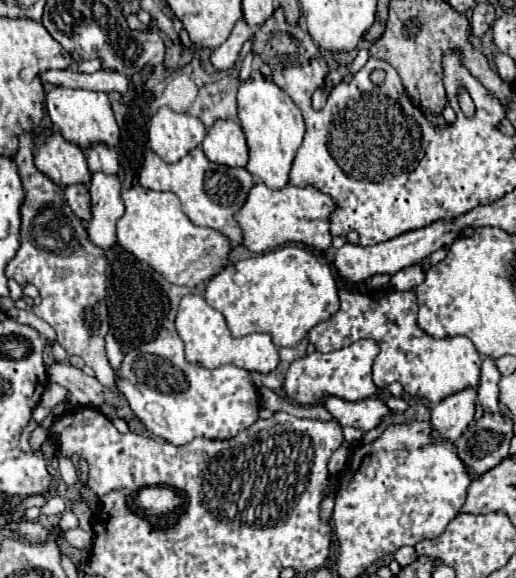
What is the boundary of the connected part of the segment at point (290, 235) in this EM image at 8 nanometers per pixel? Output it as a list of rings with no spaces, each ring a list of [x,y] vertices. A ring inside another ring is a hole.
[[[256,183],[250,189],[242,209],[234,215],[234,219],[242,229],[244,245],[252,253],[272,251],[286,243],[304,243],[308,247],[326,251],[332,241],[328,229],[330,209],[334,209],[334,201],[330,201],[330,195],[324,195],[314,185],[298,187],[288,183],[282,189],[270,189],[262,183]]]

